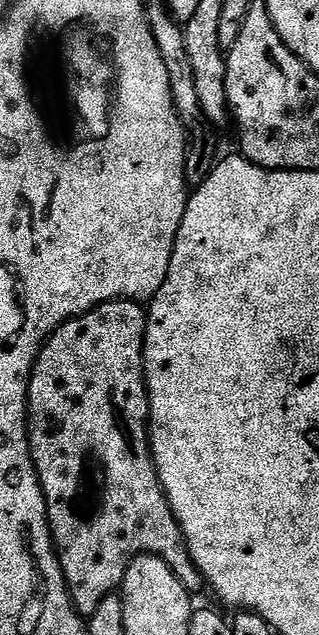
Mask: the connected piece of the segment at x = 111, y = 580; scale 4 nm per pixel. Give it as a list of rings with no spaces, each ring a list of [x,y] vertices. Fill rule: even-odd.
[[[115,299],[98,305],[92,311],[87,311],[85,315],[78,316],[77,319],[68,319],[44,342],[40,355],[36,358],[36,364],[32,367],[32,376],[28,382],[28,444],[32,450],[32,460],[40,478],[42,493],[46,497],[48,527],[52,530],[52,546],[56,548],[56,556],[60,562],[64,580],[68,582],[68,595],[72,598],[72,604],[84,617],[92,615],[94,609],[98,609],[100,602],[123,584],[128,567],[140,555],[156,555],[159,559],[164,559],[166,565],[170,565],[174,577],[178,577],[178,581],[182,581],[182,585],[190,593],[196,593],[199,587],[205,586],[204,578],[190,557],[188,547],[184,543],[184,534],[180,532],[178,521],[170,509],[168,499],[164,496],[160,478],[152,463],[148,422],[148,387],[144,383],[144,334],[147,320],[145,308],[131,299]]]

